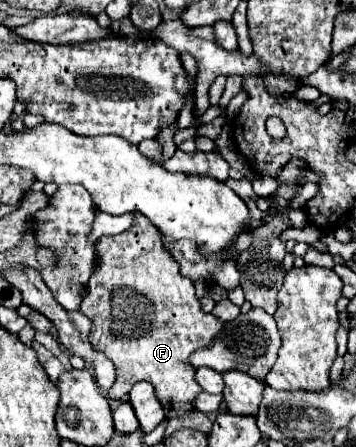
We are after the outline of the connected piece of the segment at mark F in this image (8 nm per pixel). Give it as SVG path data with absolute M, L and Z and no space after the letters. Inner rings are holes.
M138 213L138 221L134 221L126 233L102 237L102 241L96 245L96 257L98 265L88 281L88 295L82 301L80 311L92 319L92 347L104 353L116 365L116 381L108 395L116 401L128 401L130 389L140 381L148 381L154 387L166 417L184 417L186 413L194 411L194 399L198 393L202 393L202 387L194 379L196 369L188 359L196 349L208 347L218 337L224 323L200 309L194 283L180 275L178 263L166 253L166 249L162 249L160 231L144 215Z

